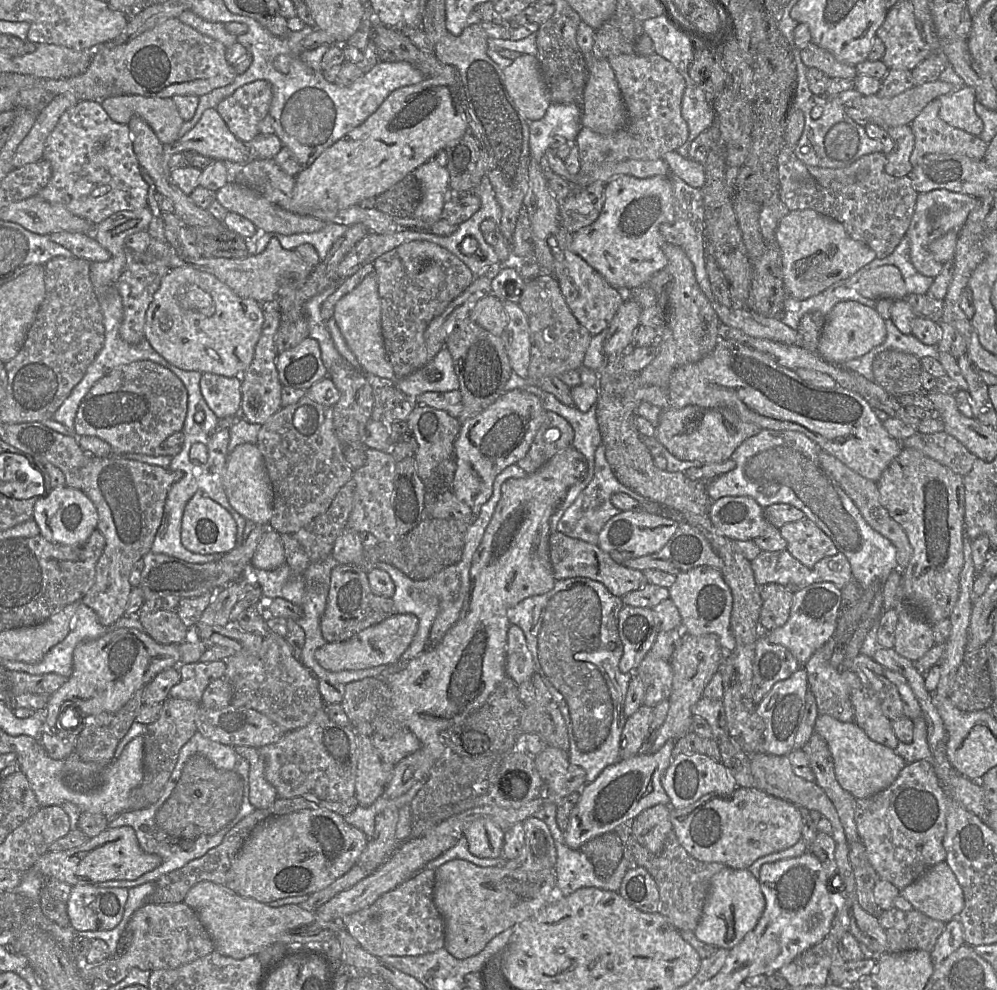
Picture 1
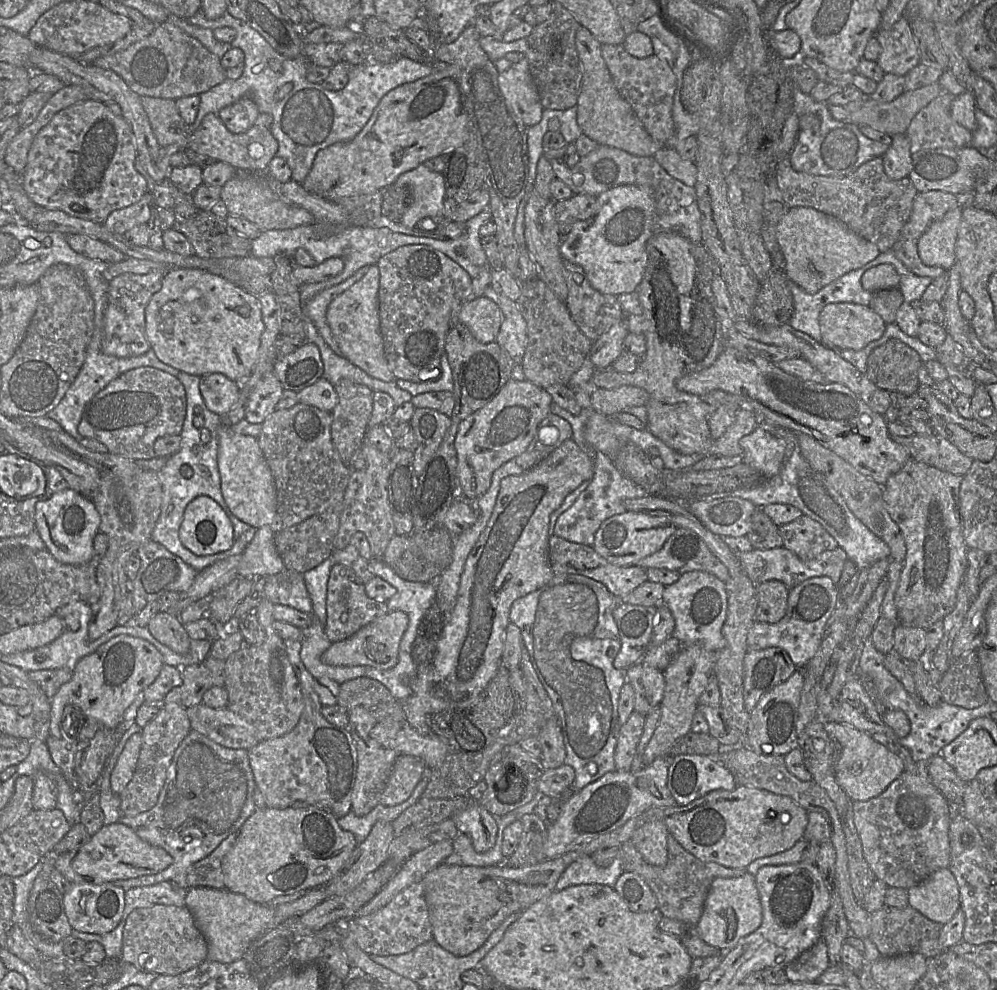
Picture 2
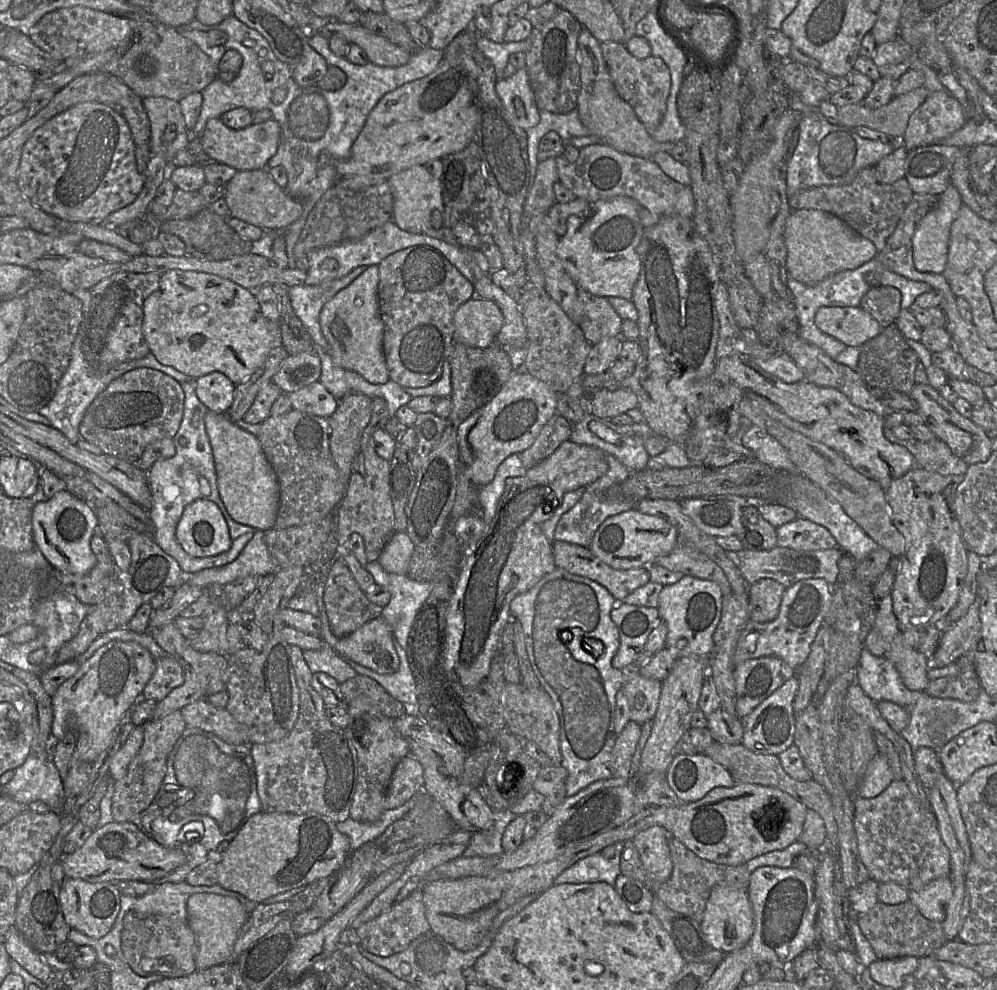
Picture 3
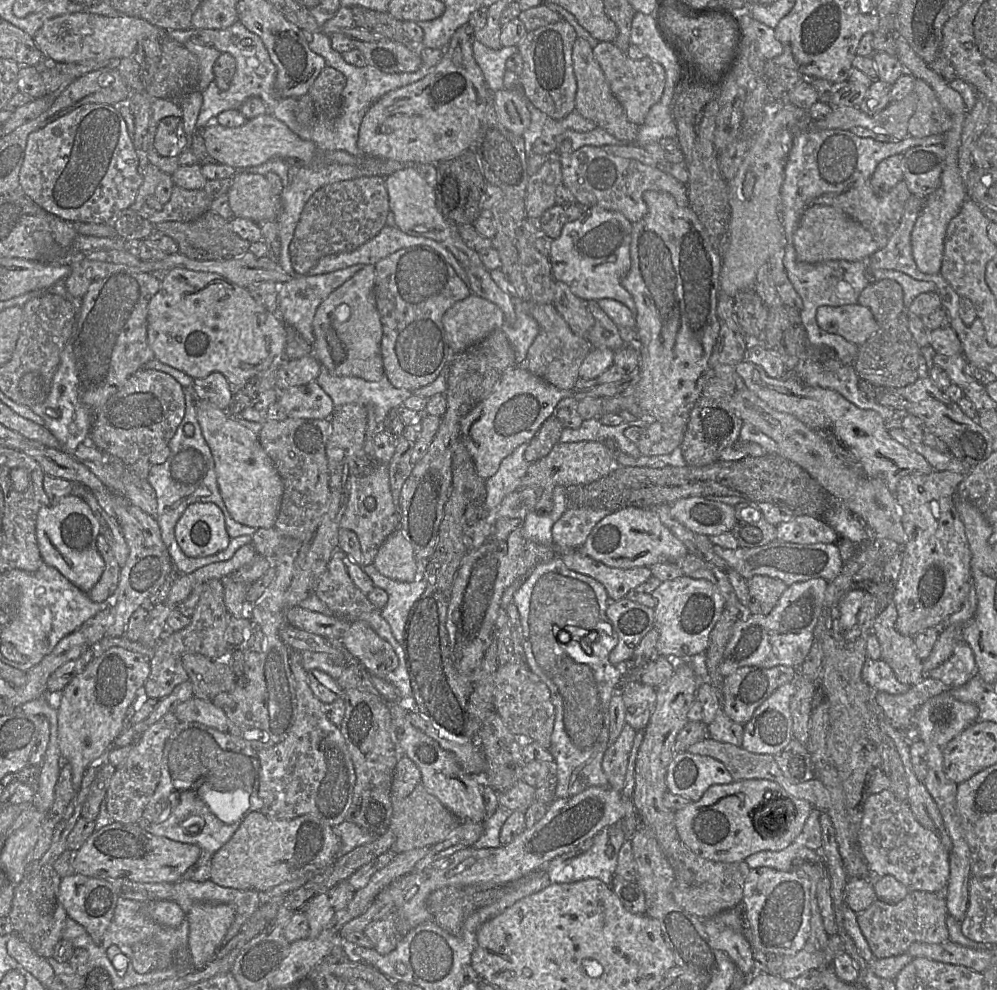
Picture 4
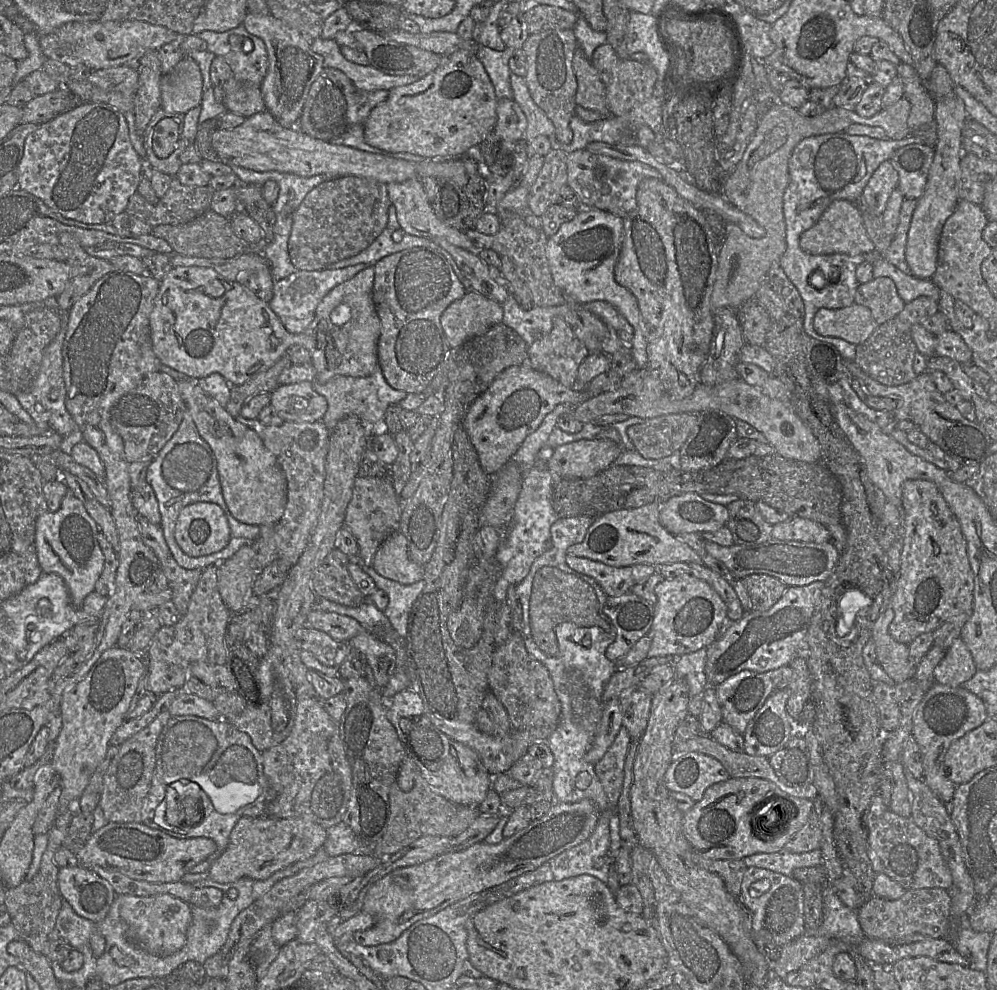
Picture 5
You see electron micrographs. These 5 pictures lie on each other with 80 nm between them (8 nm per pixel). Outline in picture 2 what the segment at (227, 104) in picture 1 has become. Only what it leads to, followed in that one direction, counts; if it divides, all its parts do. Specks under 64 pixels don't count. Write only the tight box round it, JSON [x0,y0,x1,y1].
[218,97,259,134]

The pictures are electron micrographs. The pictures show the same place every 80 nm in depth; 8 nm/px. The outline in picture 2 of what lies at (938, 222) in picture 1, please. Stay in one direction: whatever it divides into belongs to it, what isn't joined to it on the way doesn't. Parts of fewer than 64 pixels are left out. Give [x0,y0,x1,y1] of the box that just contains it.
[891,193,961,280]

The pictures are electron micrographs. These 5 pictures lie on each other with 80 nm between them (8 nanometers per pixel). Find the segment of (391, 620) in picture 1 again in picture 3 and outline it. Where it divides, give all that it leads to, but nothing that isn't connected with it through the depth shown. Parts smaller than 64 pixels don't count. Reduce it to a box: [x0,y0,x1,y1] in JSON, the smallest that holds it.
[336,617,399,674]

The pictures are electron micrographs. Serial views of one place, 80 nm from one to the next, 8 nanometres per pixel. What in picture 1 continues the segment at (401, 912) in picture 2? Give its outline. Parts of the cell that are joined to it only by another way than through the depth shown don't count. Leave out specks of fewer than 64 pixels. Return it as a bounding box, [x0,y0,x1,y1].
[339,868,444,958]

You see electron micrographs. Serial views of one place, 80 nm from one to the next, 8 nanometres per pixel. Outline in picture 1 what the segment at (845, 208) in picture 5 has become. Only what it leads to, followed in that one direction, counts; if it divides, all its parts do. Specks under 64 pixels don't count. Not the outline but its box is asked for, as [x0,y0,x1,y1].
[776,210,877,300]

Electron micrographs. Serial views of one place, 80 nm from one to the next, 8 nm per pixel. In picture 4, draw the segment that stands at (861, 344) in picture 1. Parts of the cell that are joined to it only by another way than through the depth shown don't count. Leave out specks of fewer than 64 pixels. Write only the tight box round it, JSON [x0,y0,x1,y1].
[816,303,880,346]

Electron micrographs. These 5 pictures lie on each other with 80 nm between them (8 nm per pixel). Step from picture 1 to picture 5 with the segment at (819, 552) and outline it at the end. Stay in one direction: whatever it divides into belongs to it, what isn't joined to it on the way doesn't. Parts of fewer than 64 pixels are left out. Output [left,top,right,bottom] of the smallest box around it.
[772,517,830,544]

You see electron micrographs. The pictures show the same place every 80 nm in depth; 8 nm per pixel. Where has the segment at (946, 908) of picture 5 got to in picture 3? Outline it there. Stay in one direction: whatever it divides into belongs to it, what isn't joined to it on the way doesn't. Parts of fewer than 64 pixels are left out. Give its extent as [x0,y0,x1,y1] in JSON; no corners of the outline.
[856,900,948,959]

